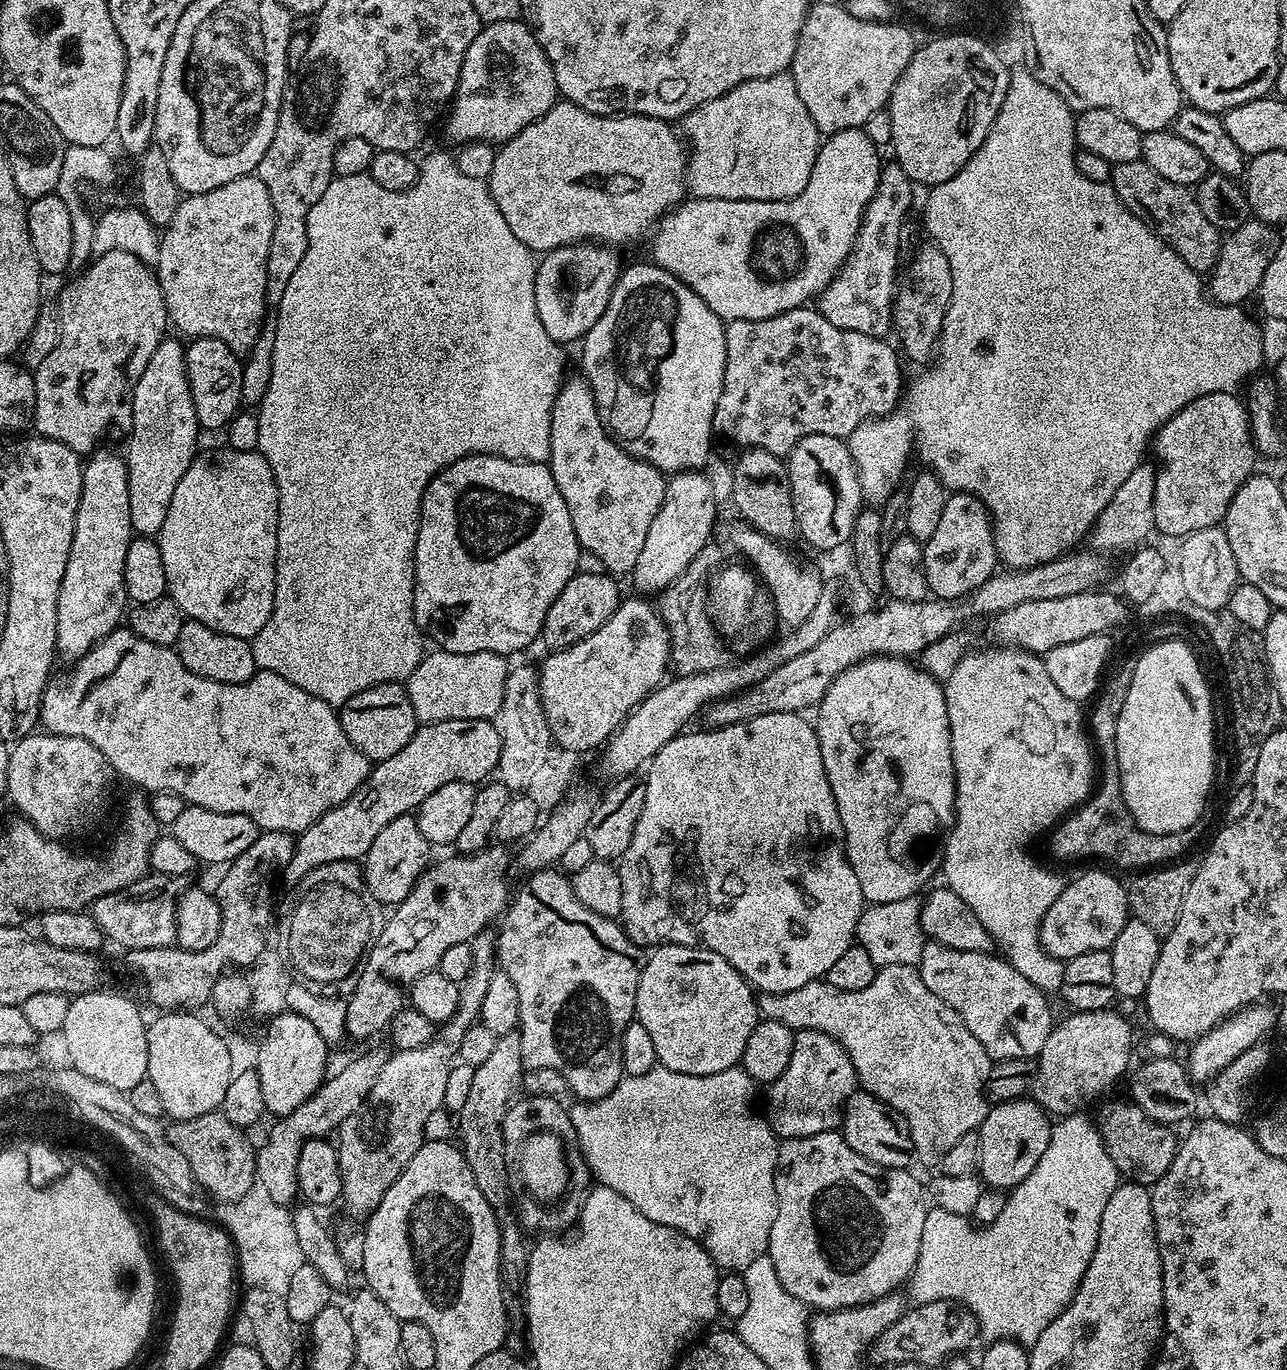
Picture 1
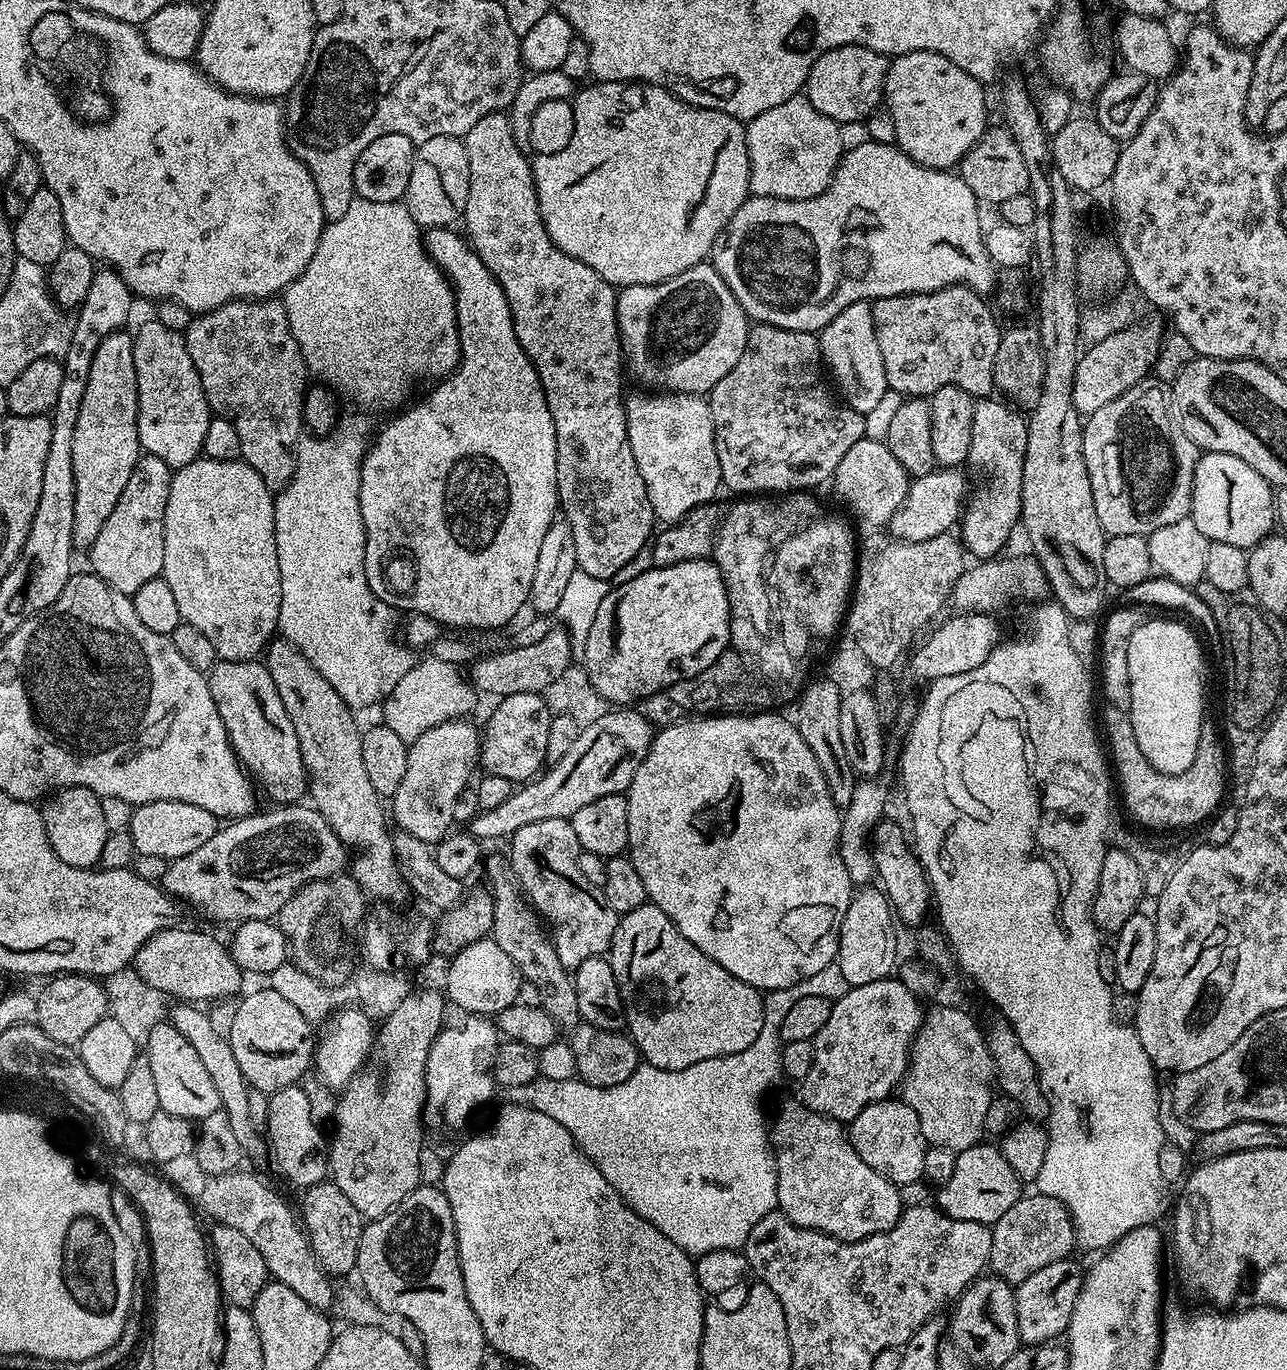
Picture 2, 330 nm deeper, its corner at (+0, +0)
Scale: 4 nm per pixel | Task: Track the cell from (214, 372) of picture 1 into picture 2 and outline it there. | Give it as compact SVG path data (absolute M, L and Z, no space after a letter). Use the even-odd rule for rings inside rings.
M148 318L140 329L135 329L132 345L134 370L138 378L138 438L141 449L147 455L166 462L170 469L186 466L201 455L202 441L206 438L206 426L210 426L214 415L202 390L202 378L198 378L198 370L194 370L194 358L190 358L186 350L183 335L162 326L155 318Z

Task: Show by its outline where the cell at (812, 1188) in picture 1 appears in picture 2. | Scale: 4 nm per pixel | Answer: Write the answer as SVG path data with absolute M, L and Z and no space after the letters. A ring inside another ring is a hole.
M792 1098L777 1110L776 1121L771 1121L770 1139L776 1154L778 1208L792 1224L818 1230L839 1240L861 1240L890 1230L898 1222L902 1211L899 1187L858 1158L841 1121L818 1114L800 1103L799 1099Z

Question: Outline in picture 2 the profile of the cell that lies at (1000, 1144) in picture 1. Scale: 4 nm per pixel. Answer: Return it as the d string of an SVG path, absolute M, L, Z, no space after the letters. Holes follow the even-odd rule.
M981 1142L970 1146L956 1154L954 1174L950 1174L950 1182L939 1185L934 1200L940 1211L950 1218L958 1218L966 1222L982 1222L993 1225L1014 1206L1014 1202L1022 1195L1022 1182L1010 1170L1010 1162L1001 1154L995 1143Z

